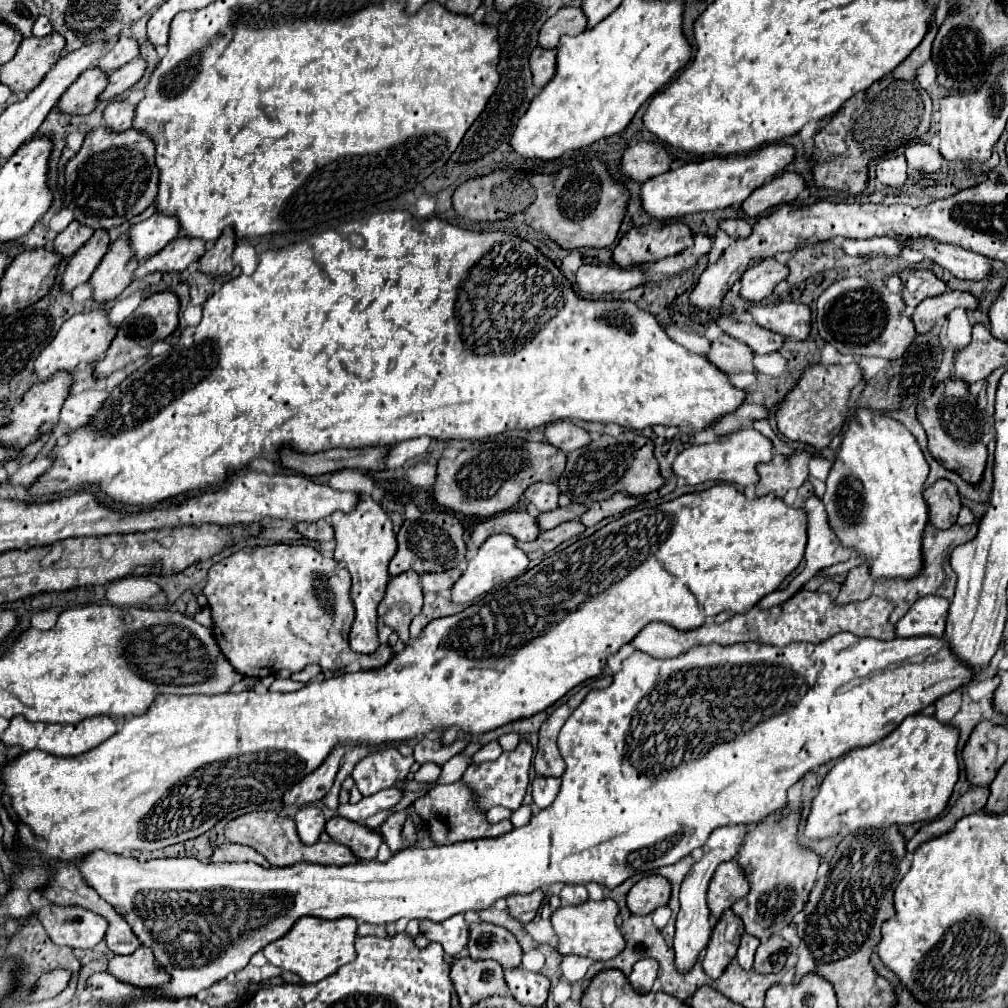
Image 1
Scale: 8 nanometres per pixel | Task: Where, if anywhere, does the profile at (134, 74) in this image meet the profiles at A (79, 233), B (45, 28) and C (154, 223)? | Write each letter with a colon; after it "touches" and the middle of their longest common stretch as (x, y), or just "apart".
A: apart
B: apart
C: apart

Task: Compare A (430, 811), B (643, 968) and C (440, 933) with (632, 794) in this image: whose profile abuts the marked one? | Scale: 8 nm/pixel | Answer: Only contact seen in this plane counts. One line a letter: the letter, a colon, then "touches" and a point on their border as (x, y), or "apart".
A: touches (470, 839)
B: apart
C: touches (442, 920)

